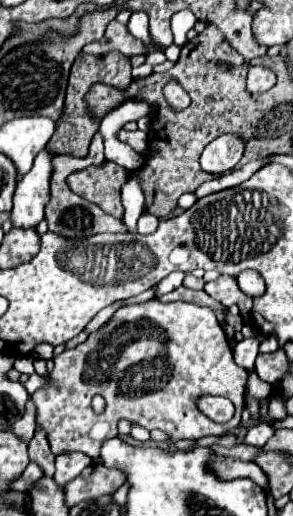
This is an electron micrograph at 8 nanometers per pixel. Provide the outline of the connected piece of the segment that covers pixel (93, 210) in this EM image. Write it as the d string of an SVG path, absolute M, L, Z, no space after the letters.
M97 132L89 146L88 156L84 159L77 159L71 155L53 155L51 165L53 165L53 173L51 173L51 201L45 209L45 219L49 223L49 231L51 233L59 233L61 237L75 237L75 239L85 239L97 233L125 233L127 227L123 221L103 213L103 209L99 209L99 205L75 195L69 187L67 187L67 175L73 173L75 169L87 167L87 165L99 165L105 161L104 157L104 141L99 132Z

